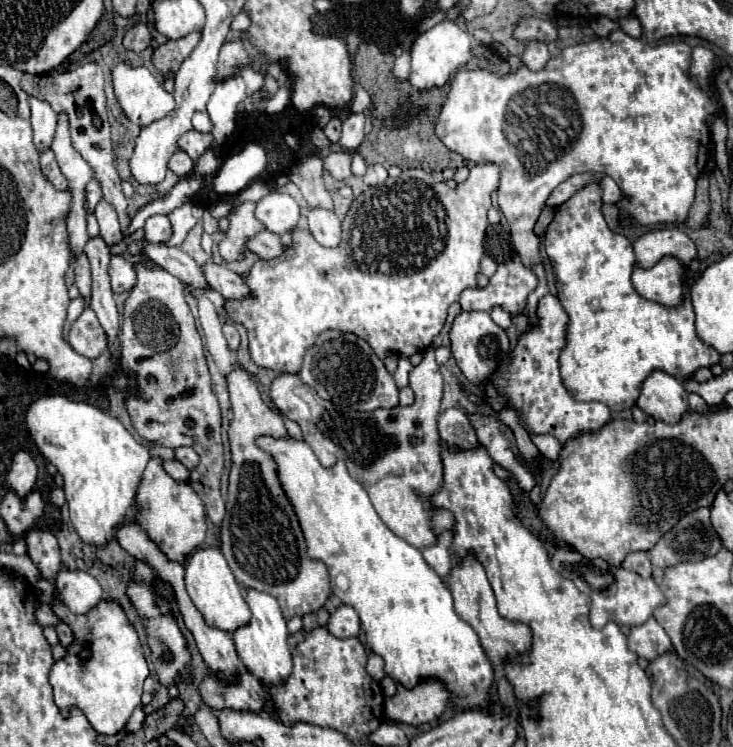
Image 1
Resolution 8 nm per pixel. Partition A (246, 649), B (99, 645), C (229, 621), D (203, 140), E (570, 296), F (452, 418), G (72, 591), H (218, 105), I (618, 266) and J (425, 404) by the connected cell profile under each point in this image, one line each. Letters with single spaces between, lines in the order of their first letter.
A
B
C
D
E I
F
G
H
J

